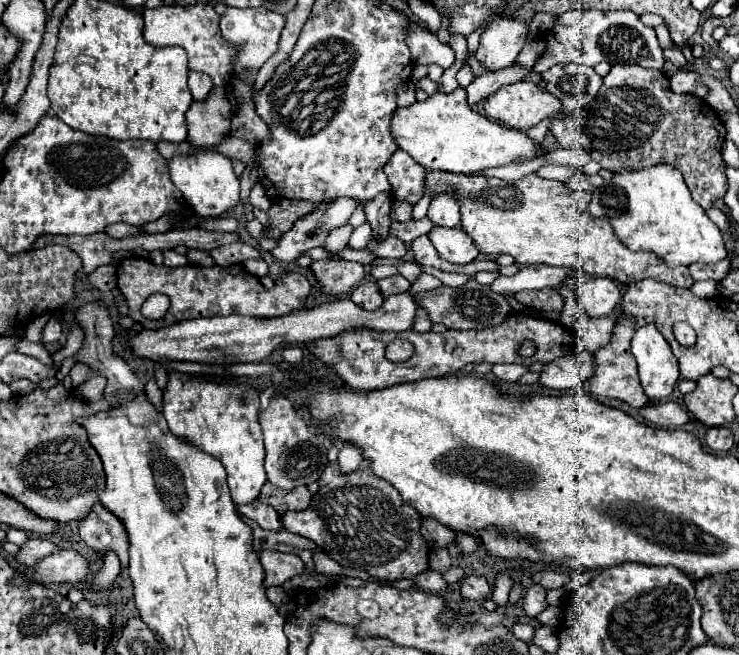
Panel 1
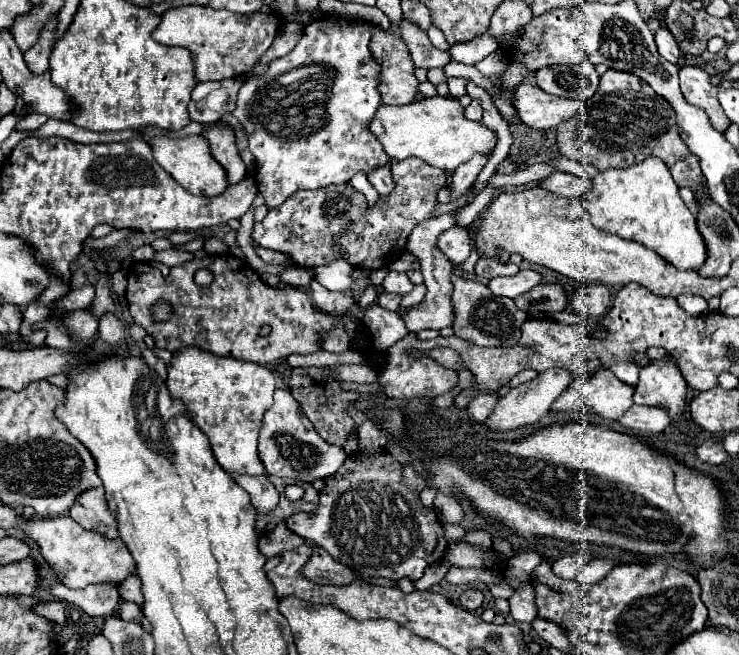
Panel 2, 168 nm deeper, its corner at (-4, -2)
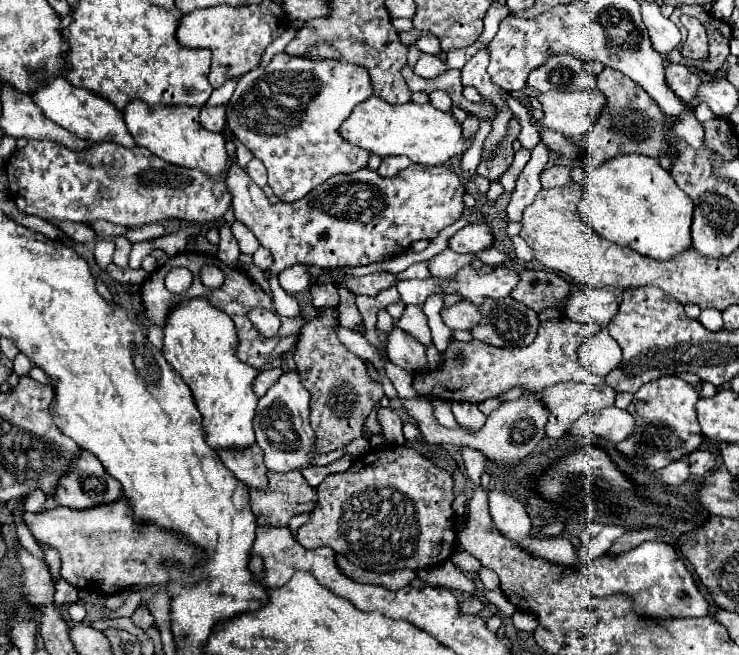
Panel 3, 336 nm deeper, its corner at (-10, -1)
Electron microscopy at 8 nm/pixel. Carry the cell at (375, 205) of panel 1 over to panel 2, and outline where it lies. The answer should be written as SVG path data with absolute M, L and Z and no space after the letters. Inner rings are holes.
M382 166L382 168L374 170L374 172L370 172L368 180L378 190L378 194L384 196L384 198L394 190L394 180L392 180L392 174L390 174L388 166Z

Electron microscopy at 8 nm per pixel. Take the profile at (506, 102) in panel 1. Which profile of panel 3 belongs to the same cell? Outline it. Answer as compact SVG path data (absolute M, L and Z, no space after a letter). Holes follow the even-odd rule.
M600 89L576 91L576 93L550 91L538 95L538 101L542 103L544 111L540 125L572 139L586 135L592 123L598 121L598 117L608 105Z

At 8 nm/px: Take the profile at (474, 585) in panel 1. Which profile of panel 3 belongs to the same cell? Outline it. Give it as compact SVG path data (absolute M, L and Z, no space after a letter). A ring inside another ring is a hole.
M468 597L460 603L460 613L464 615L476 615L482 609L482 601L478 597Z

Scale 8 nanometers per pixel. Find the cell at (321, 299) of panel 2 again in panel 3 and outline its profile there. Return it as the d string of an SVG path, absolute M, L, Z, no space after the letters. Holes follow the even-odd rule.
M322 309L316 319L302 327L298 343L294 347L294 361L302 377L304 387L312 393L310 401L310 427L316 433L314 453L324 455L336 449L344 449L352 439L362 435L362 425L374 405L384 397L382 383L372 381L366 373L366 365L360 357L350 353L336 337L334 325L338 313L334 309Z

